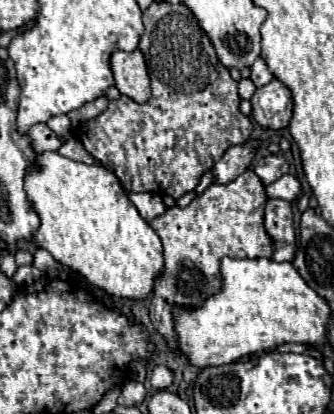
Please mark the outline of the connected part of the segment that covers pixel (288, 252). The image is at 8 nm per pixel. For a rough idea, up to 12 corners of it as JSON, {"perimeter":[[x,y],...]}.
{"perimeter":[[268,199],[264,227],[278,263],[296,251],[290,203]]}

